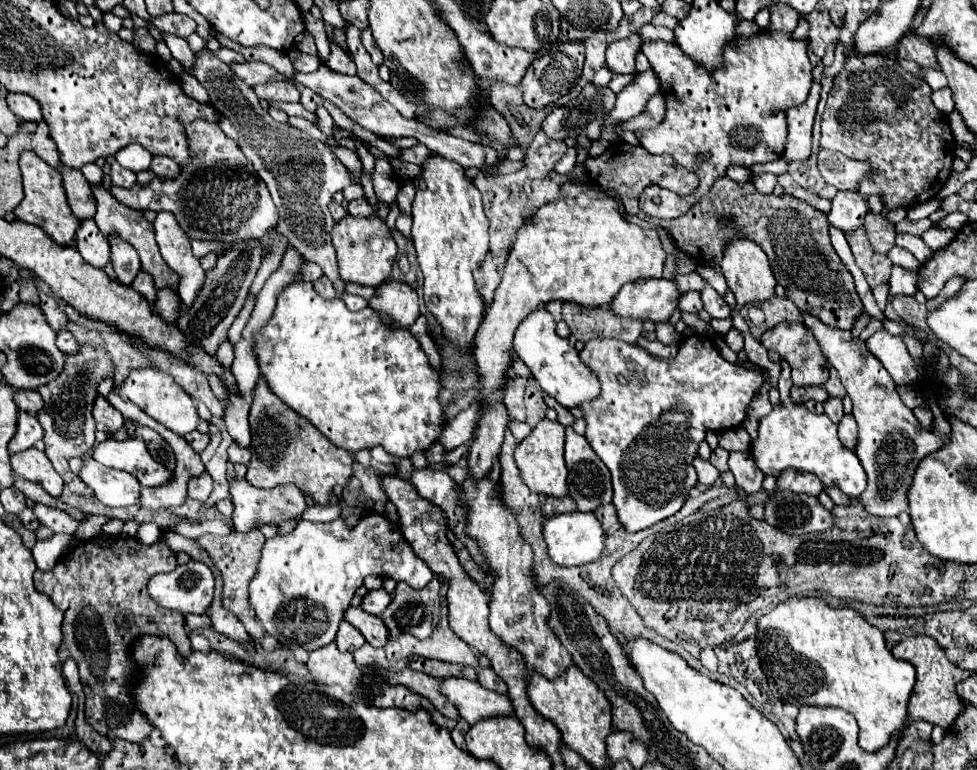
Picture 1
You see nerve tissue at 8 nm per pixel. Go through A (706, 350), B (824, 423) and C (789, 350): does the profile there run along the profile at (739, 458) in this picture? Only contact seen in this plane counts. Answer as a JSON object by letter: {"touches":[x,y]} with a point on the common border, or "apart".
{"A":"apart","B":{"touches":[756,463]},"C":"apart"}

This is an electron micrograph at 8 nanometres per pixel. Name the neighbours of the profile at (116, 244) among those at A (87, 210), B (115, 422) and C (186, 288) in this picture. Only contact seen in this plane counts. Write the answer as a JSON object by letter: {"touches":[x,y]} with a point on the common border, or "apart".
{"A":"apart","B":"apart","C":"apart"}

